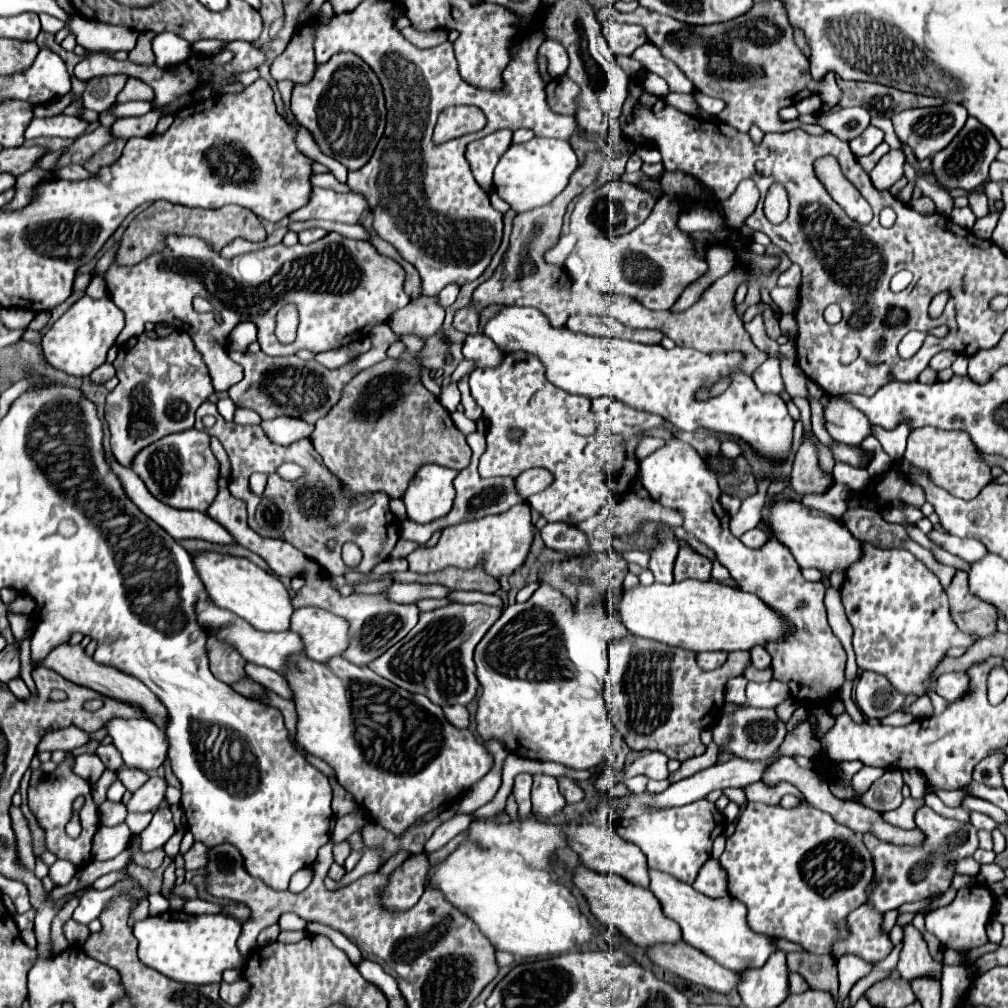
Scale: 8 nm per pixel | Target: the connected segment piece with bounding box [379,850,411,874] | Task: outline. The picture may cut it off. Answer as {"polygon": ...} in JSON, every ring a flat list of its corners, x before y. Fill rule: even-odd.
{"polygon":[[401,850,384,864,384,866,379,870,382,874,390,874,394,871,397,867,401,866,411,854,407,851]]}

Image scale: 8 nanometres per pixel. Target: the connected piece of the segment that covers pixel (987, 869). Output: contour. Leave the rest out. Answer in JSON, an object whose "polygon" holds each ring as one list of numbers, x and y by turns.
{"polygon":[[984,864,980,866,980,872,976,876,976,880,980,884,994,884,994,882,1000,882,1004,878,1004,870,998,866,998,864]]}

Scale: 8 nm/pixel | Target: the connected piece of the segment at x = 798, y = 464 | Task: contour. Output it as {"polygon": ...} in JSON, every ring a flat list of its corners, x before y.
{"polygon":[[794,398,794,404,800,408,800,414,802,414,804,442,794,458,790,486,798,494,824,494,834,484,834,480,832,480,832,474,824,472,818,464,818,446,810,438,810,432,812,432,810,406,808,406,808,400,804,398]]}

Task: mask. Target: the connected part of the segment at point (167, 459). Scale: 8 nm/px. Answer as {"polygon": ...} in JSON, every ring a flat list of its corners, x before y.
{"polygon":[[196,428,164,436,150,444,138,452,132,470,142,478,154,498,172,508,206,512,218,494,218,460,210,450,208,434]]}

